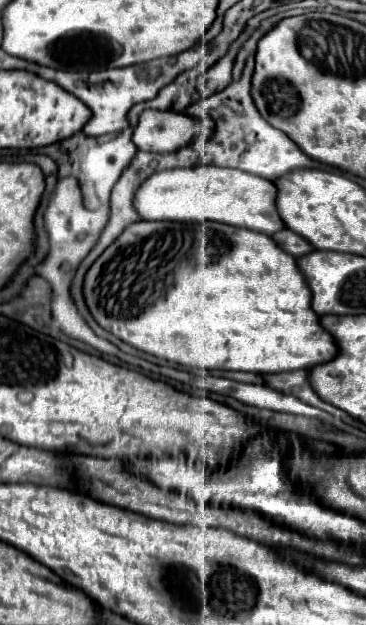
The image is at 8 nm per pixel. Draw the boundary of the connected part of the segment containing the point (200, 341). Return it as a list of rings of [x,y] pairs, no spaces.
[[[136,222],[128,226],[122,236],[106,248],[106,252],[92,264],[92,268],[86,274],[84,280],[84,296],[86,304],[96,318],[96,322],[110,330],[114,336],[120,340],[128,342],[130,346],[154,354],[158,358],[190,366],[190,368],[200,368],[200,370],[244,370],[244,372],[258,372],[258,374],[276,374],[276,372],[290,372],[298,368],[314,368],[318,364],[330,362],[336,354],[336,342],[330,332],[326,332],[320,322],[318,314],[312,310],[312,292],[308,288],[308,282],[302,274],[302,270],[296,264],[296,258],[284,252],[268,234],[260,234],[248,228],[238,228],[238,226],[228,226],[220,222],[204,222],[204,224],[180,224],[180,222]]]

